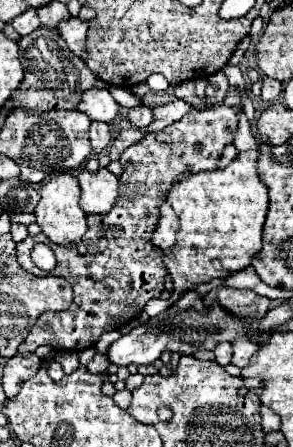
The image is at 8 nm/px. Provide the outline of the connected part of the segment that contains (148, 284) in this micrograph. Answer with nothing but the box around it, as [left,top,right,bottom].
[16,104,240,352]

